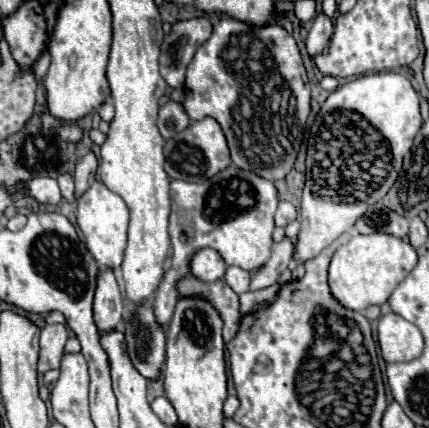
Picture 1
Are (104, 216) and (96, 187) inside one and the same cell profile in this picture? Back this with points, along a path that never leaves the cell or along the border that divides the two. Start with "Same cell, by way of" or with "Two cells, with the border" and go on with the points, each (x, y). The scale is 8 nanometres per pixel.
Same cell, by way of (97, 205)

